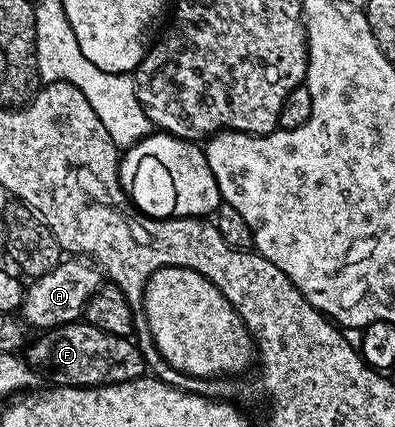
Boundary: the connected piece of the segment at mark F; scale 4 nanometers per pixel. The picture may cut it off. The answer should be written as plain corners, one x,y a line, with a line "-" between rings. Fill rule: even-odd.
85,321
53,327
37,337
34,344
25,348
26,364
55,387
103,387
141,379
147,374
146,362
133,338
104,333
104,329
96,329

